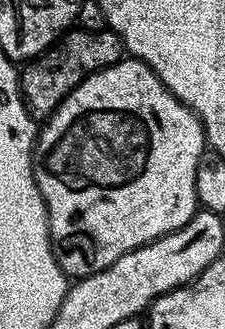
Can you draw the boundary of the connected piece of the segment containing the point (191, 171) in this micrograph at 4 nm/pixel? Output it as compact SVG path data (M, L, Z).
M134 58L118 60L113 66L102 68L85 78L74 88L66 98L55 107L54 112L47 117L45 123L38 129L35 137L35 147L31 153L31 169L33 179L37 182L37 190L47 207L47 225L51 231L51 249L61 266L64 276L68 278L82 278L92 276L117 262L129 250L145 246L157 238L170 232L176 232L193 219L197 211L195 198L195 179L197 178L197 162L205 151L205 137L203 123L190 112L178 98L172 96L169 89L153 74L147 64L142 64Z

